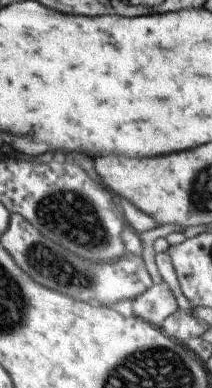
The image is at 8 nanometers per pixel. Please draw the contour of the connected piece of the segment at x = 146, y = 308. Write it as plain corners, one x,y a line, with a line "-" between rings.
164,280
154,284
129,305
133,308
131,311
119,311
119,313
127,315
128,318
141,317
157,325
180,309
177,297
173,296
173,290

